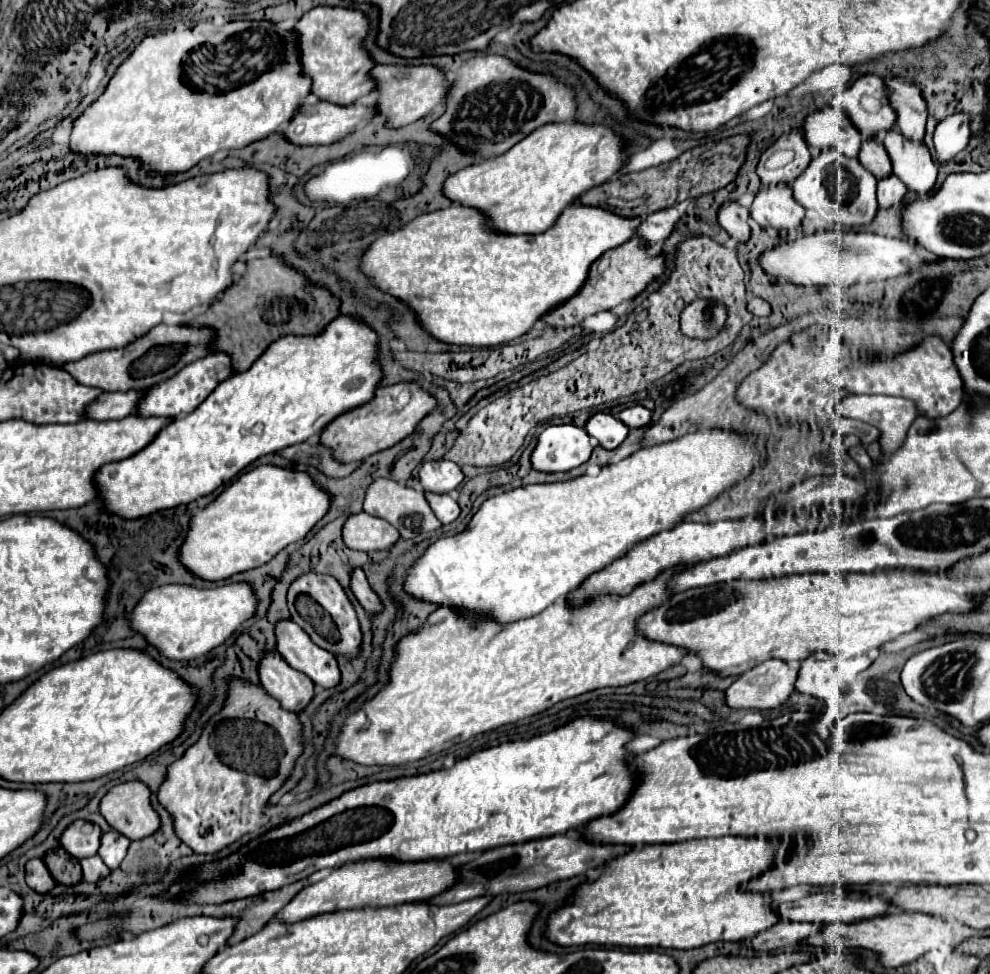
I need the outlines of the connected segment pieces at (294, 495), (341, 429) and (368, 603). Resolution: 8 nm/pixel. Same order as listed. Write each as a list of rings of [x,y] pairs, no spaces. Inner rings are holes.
[[[259,465],[243,473],[211,505],[193,515],[189,535],[185,539],[185,545],[181,547],[181,561],[197,577],[209,581],[227,579],[235,573],[265,565],[287,545],[305,539],[307,533],[327,515],[331,499],[333,493],[321,487],[307,471],[293,471],[277,465]]]
[[[405,381],[405,383],[391,385],[391,387],[379,387],[373,401],[357,409],[351,409],[349,413],[343,413],[333,423],[329,423],[321,433],[321,443],[335,451],[337,461],[349,461],[349,463],[363,461],[365,457],[377,451],[383,451],[387,447],[393,447],[397,441],[409,437],[409,433],[413,433],[417,425],[433,409],[437,409],[437,405],[439,405],[437,397],[431,395],[429,391],[423,391],[421,385],[417,385],[415,381]],[[401,391],[409,391],[409,399],[401,409],[397,409],[397,399]]]
[[[355,569],[351,575],[351,589],[357,595],[359,603],[369,611],[369,613],[381,613],[385,609],[383,601],[379,599],[379,595],[371,589],[371,585],[367,583],[367,577],[363,573],[363,569]]]

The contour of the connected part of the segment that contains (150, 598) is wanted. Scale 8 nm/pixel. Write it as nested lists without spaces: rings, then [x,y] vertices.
[[[247,581],[227,583],[221,587],[213,587],[213,589],[203,589],[203,587],[193,587],[193,585],[161,585],[161,589],[151,589],[139,601],[131,617],[131,627],[137,633],[143,633],[145,639],[151,645],[155,645],[165,657],[185,661],[185,659],[201,657],[209,653],[211,649],[223,645],[247,619],[251,619],[257,613],[257,605],[259,605],[259,599],[255,595],[255,589]]]

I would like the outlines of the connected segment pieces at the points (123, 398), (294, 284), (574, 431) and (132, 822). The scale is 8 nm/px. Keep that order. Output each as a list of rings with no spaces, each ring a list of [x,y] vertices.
[[[129,389],[129,393],[101,393],[87,407],[87,417],[97,419],[97,421],[123,419],[135,411],[137,401],[145,393],[147,393],[147,389]]]
[[[267,257],[267,259],[249,261],[249,273],[241,281],[231,285],[223,293],[221,301],[211,305],[203,315],[195,317],[193,325],[209,325],[209,327],[217,329],[215,351],[229,353],[233,357],[233,369],[235,371],[245,371],[279,337],[321,333],[325,329],[325,325],[339,315],[339,305],[341,305],[341,301],[337,297],[333,297],[333,293],[329,289],[319,287],[319,285],[311,285],[295,267],[287,265],[281,257]]]
[[[551,425],[539,435],[531,463],[537,471],[569,471],[585,463],[591,457],[591,451],[591,437],[583,427]]]
[[[127,781],[115,785],[101,801],[101,815],[107,823],[125,833],[131,841],[149,837],[161,827],[161,817],[151,803],[151,789],[143,781]]]

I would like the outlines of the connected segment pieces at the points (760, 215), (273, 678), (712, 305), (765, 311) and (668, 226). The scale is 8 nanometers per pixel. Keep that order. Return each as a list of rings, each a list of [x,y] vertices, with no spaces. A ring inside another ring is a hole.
[[[773,185],[755,195],[751,217],[759,227],[771,227],[779,235],[795,239],[795,233],[805,217],[805,209],[795,201],[791,187]]]
[[[269,653],[261,659],[259,677],[267,695],[291,713],[301,713],[315,697],[315,683],[285,663],[279,653]]]
[[[693,301],[681,313],[681,331],[695,339],[711,339],[715,337],[725,323],[725,307],[715,301]]]
[[[753,297],[753,299],[749,299],[749,311],[753,315],[767,317],[769,315],[769,303],[763,297]]]
[[[669,207],[669,209],[663,209],[663,211],[651,213],[649,217],[643,219],[637,235],[645,241],[645,245],[653,247],[655,243],[661,243],[671,235],[671,231],[679,223],[681,215],[683,213],[681,213],[679,207]]]

